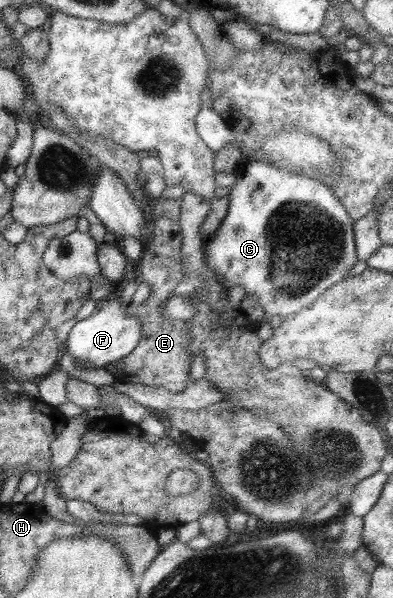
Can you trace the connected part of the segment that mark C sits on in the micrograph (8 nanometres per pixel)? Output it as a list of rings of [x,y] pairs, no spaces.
[[[262,160],[252,161],[252,163],[244,164],[237,173],[236,183],[230,187],[230,192],[226,195],[228,198],[228,211],[226,217],[222,219],[222,223],[218,225],[216,231],[204,239],[203,260],[207,267],[222,278],[222,286],[227,291],[232,286],[242,287],[244,294],[248,294],[255,299],[258,307],[262,309],[265,318],[276,315],[280,319],[298,313],[303,307],[310,305],[318,296],[320,296],[330,285],[347,278],[348,271],[357,261],[355,254],[355,241],[353,236],[353,221],[344,207],[339,203],[339,199],[320,181],[309,179],[298,174],[290,174],[290,172],[280,171],[274,168],[272,164]]]

